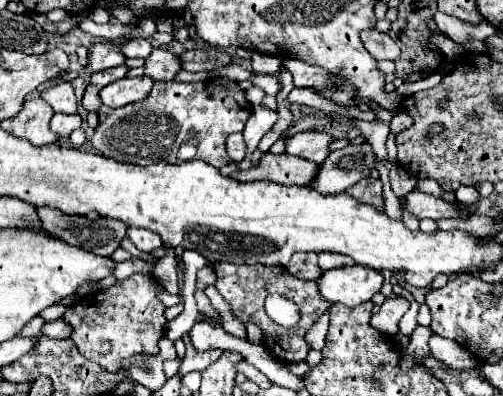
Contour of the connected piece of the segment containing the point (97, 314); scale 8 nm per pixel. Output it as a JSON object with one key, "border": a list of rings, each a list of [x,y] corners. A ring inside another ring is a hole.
{"border":[[[135,274],[111,288],[73,302],[61,320],[67,320],[73,328],[71,340],[79,354],[113,373],[121,370],[121,360],[131,354],[159,354],[159,340],[165,336],[167,318],[163,314],[165,306],[155,296],[155,288],[157,282],[151,276]]]}

